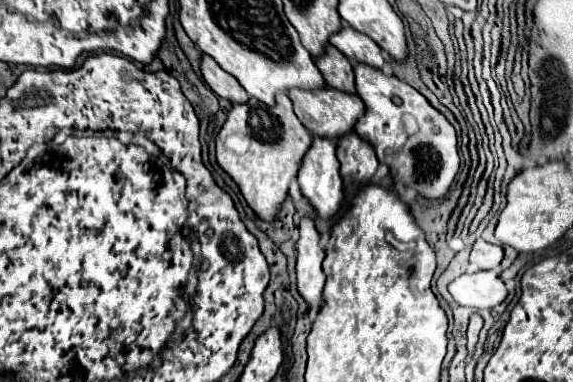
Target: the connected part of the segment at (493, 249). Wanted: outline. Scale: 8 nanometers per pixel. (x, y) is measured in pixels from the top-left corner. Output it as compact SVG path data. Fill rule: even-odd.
M479 238L473 244L471 250L471 268L467 272L481 272L481 270L493 270L503 260L503 248L497 244L489 244L483 238Z

